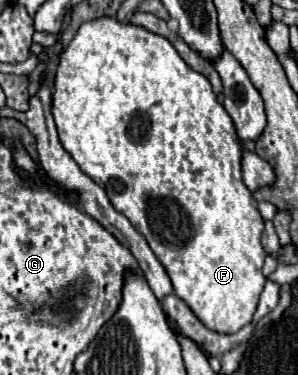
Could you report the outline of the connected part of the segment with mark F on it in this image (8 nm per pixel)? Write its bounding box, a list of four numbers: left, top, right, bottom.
[52,18,266,334]

